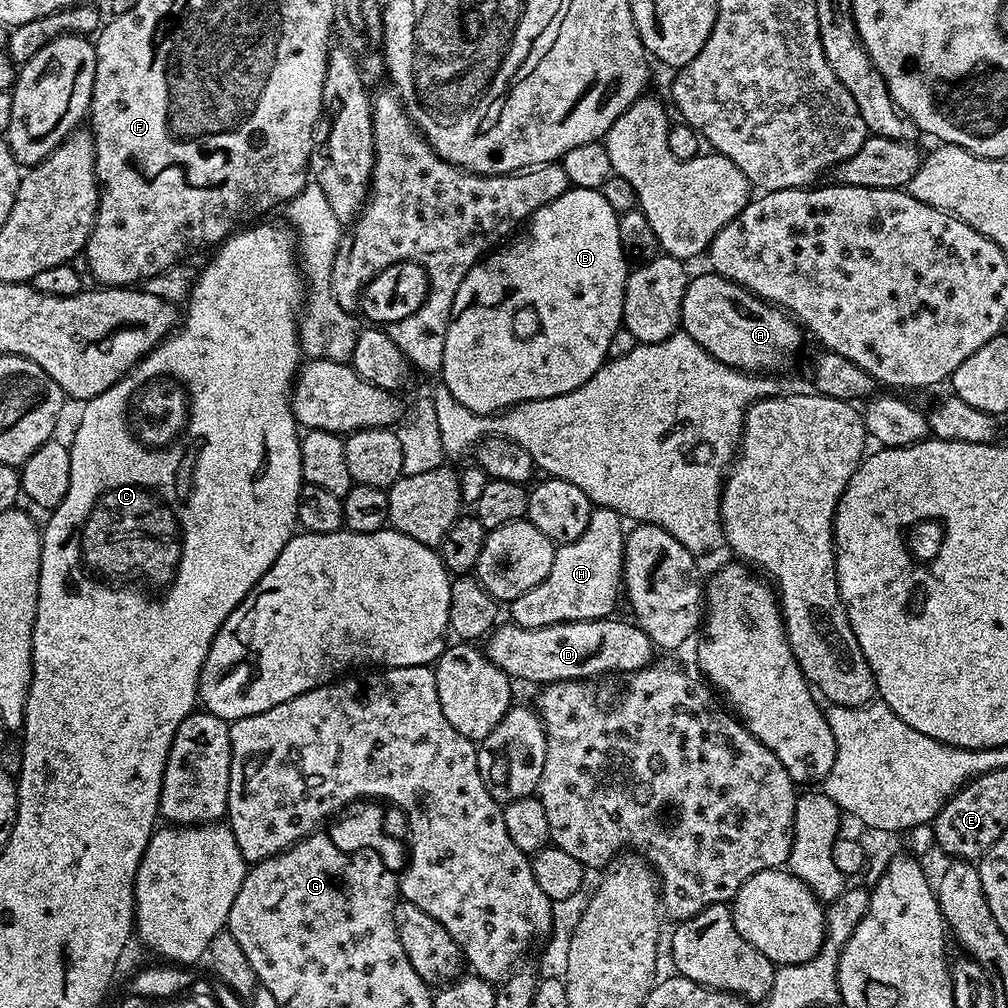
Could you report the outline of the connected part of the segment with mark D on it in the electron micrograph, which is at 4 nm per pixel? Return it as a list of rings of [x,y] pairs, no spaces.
[[[618,617],[598,620],[562,622],[541,628],[524,628],[511,622],[497,623],[487,633],[486,655],[513,681],[529,680],[535,686],[552,684],[555,680],[591,681],[591,676],[600,676],[612,670],[631,674],[653,663],[656,647],[639,625],[624,622]]]

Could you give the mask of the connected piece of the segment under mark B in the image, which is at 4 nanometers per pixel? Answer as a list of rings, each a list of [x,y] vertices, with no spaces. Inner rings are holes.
[[[569,187],[566,194],[554,198],[554,202],[542,206],[535,214],[528,217],[522,231],[511,241],[513,244],[509,248],[500,246],[489,252],[470,270],[470,274],[466,274],[466,278],[462,278],[462,286],[458,286],[458,294],[454,294],[452,317],[446,330],[446,350],[442,369],[442,382],[450,390],[450,394],[454,394],[458,402],[462,402],[462,406],[475,412],[495,414],[505,408],[511,408],[514,404],[521,404],[523,400],[554,398],[558,394],[566,394],[582,386],[582,382],[589,380],[606,363],[610,338],[622,327],[624,287],[630,271],[630,264],[627,264],[629,261],[626,259],[618,234],[619,221],[620,217],[614,206],[606,202],[601,189]]]

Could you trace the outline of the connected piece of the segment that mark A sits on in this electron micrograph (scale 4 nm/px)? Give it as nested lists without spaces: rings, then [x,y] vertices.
[[[693,275],[689,279],[688,289],[682,298],[680,315],[683,331],[688,332],[690,338],[694,338],[698,346],[702,346],[702,350],[718,358],[718,362],[731,368],[739,368],[749,374],[776,374],[783,364],[790,363],[792,355],[800,348],[801,325],[783,308],[777,308],[776,305],[761,300],[747,288],[727,280],[725,276],[707,275]]]

